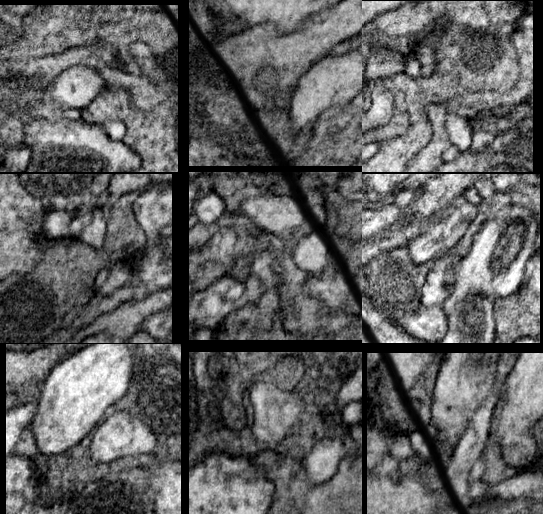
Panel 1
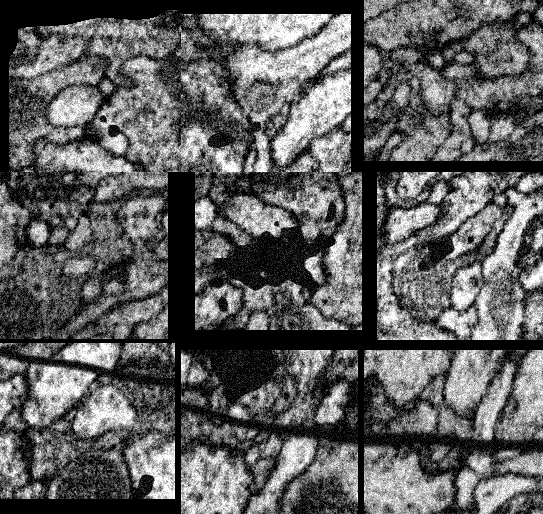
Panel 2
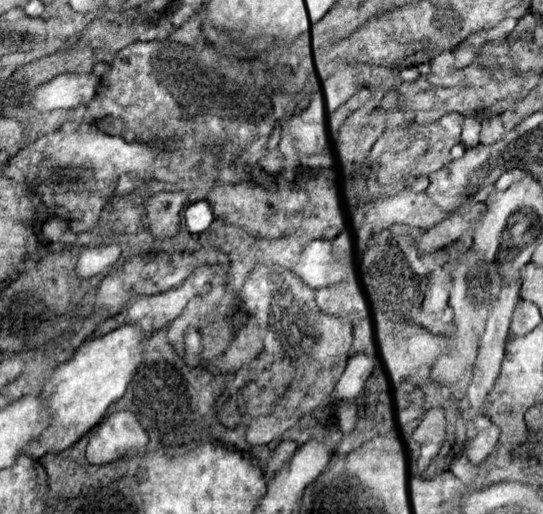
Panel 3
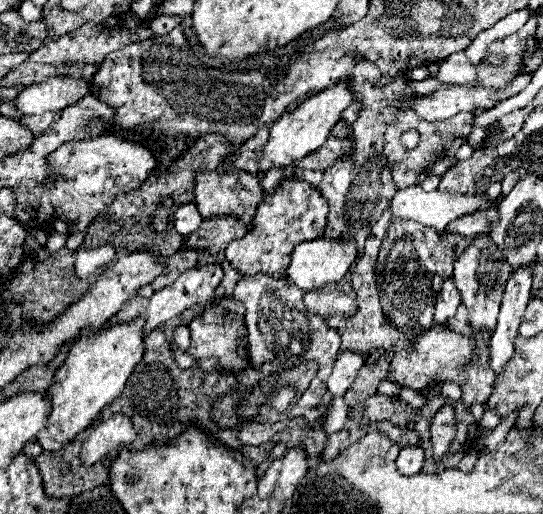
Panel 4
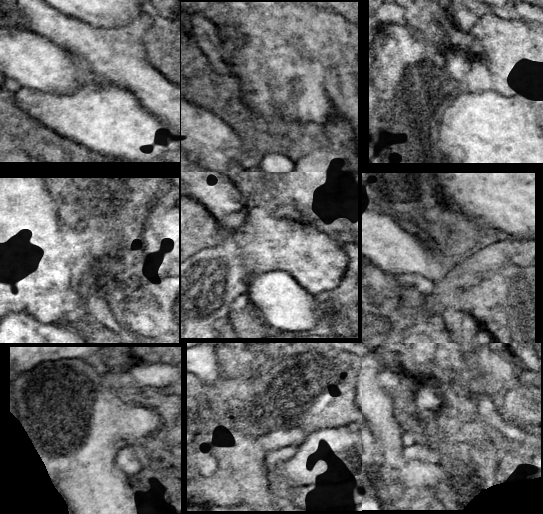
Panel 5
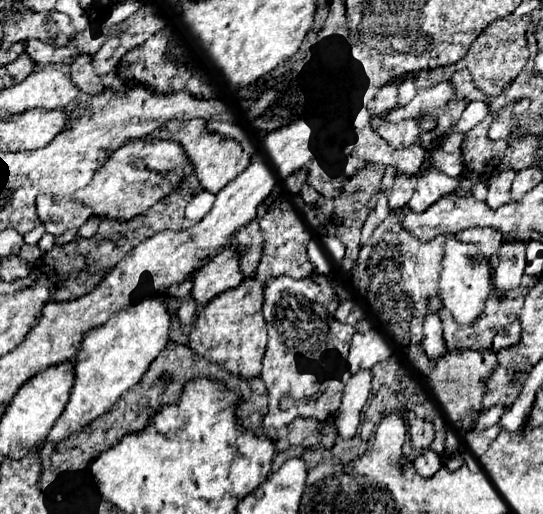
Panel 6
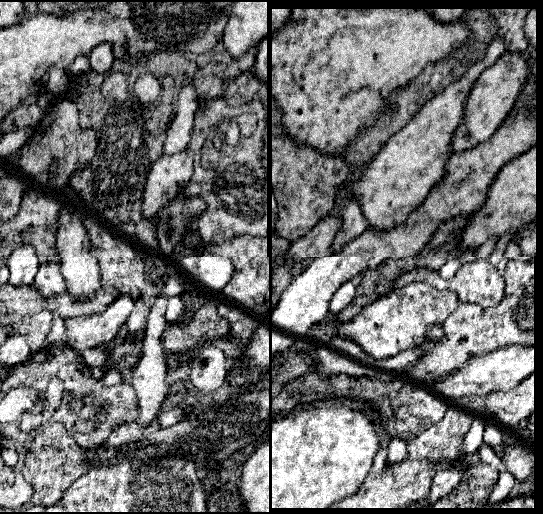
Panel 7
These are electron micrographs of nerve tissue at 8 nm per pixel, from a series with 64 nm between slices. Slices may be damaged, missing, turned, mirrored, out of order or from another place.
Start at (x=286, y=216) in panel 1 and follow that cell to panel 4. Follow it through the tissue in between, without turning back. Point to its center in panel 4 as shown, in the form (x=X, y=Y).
(x=226, y=191)

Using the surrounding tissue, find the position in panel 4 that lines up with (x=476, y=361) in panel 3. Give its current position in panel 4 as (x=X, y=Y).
(x=488, y=359)

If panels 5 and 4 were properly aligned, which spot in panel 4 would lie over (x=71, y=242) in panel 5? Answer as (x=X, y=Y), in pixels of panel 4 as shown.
(x=187, y=437)

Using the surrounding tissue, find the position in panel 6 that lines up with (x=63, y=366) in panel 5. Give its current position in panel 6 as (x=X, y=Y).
(x=311, y=489)

